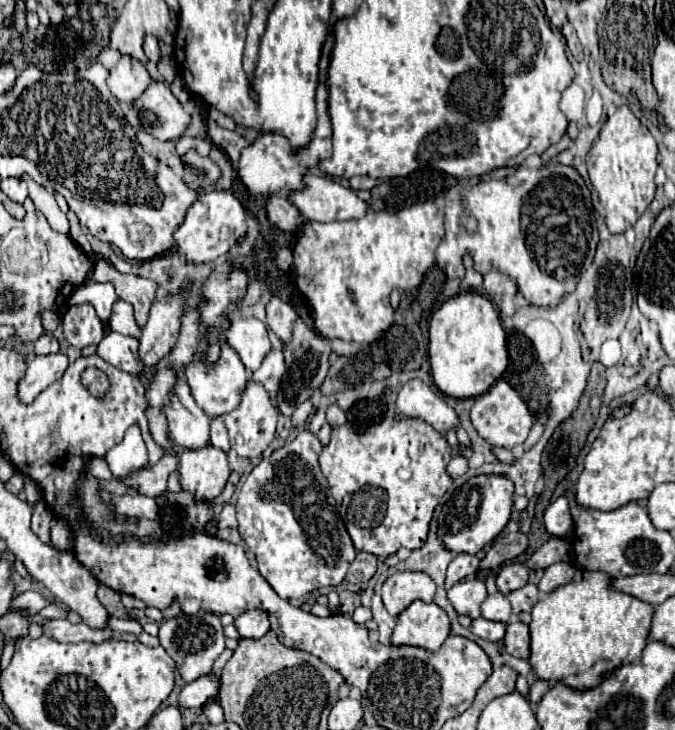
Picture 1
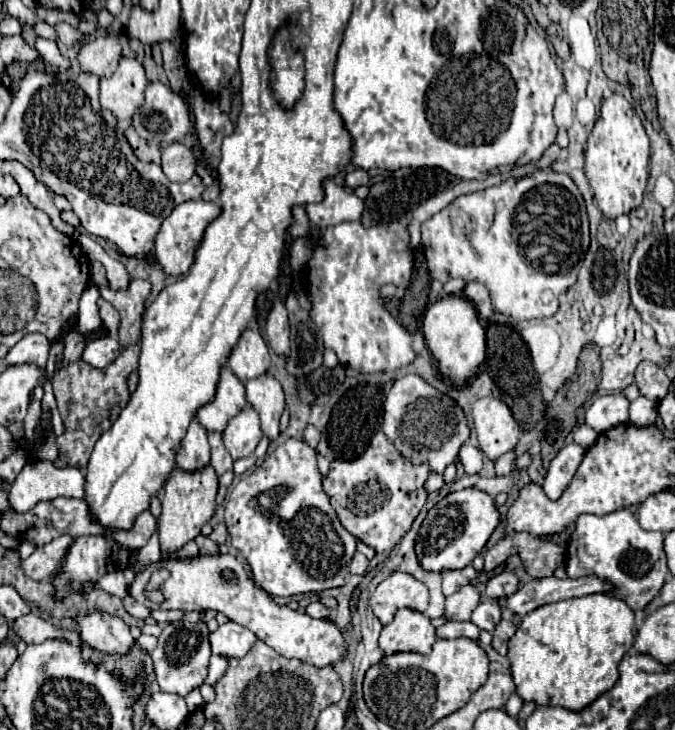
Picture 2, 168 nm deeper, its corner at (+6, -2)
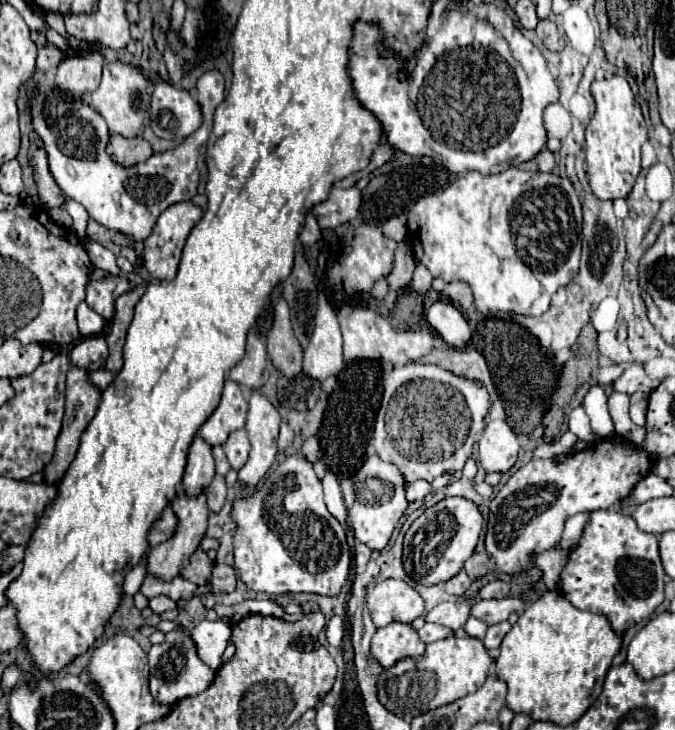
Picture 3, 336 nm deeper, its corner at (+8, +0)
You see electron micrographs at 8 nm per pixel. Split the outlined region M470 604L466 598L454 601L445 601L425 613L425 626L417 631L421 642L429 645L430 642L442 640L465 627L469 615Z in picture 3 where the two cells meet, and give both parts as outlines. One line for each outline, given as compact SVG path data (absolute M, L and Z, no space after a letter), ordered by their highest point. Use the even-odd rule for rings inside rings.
M466 598L456 599L454 601L445 601L432 610L425 613L424 620L426 623L439 624L444 628L449 628L452 633L465 627L469 615L470 604Z
M425 623L423 628L416 630L417 635L420 636L421 642L429 645L430 642L436 642L436 640L442 640L447 636L452 635L452 630L439 626L439 624Z

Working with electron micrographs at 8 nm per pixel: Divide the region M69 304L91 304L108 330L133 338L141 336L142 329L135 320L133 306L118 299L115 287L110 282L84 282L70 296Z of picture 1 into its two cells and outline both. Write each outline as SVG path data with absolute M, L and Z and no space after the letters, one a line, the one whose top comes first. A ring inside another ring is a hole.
M86 281L79 286L72 296L70 305L91 304L102 323L107 324L111 317L114 302L118 299L115 287L110 282Z
M117 299L114 302L111 317L106 326L108 330L124 334L124 336L133 336L133 338L141 336L142 329L138 327L135 320L134 308L130 302L125 302L125 300Z

